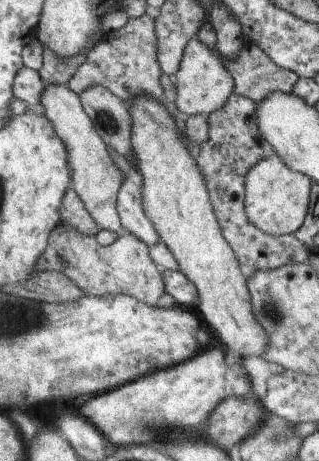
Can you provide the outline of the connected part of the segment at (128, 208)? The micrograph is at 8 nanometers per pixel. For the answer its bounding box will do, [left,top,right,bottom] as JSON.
[109,147,161,248]

